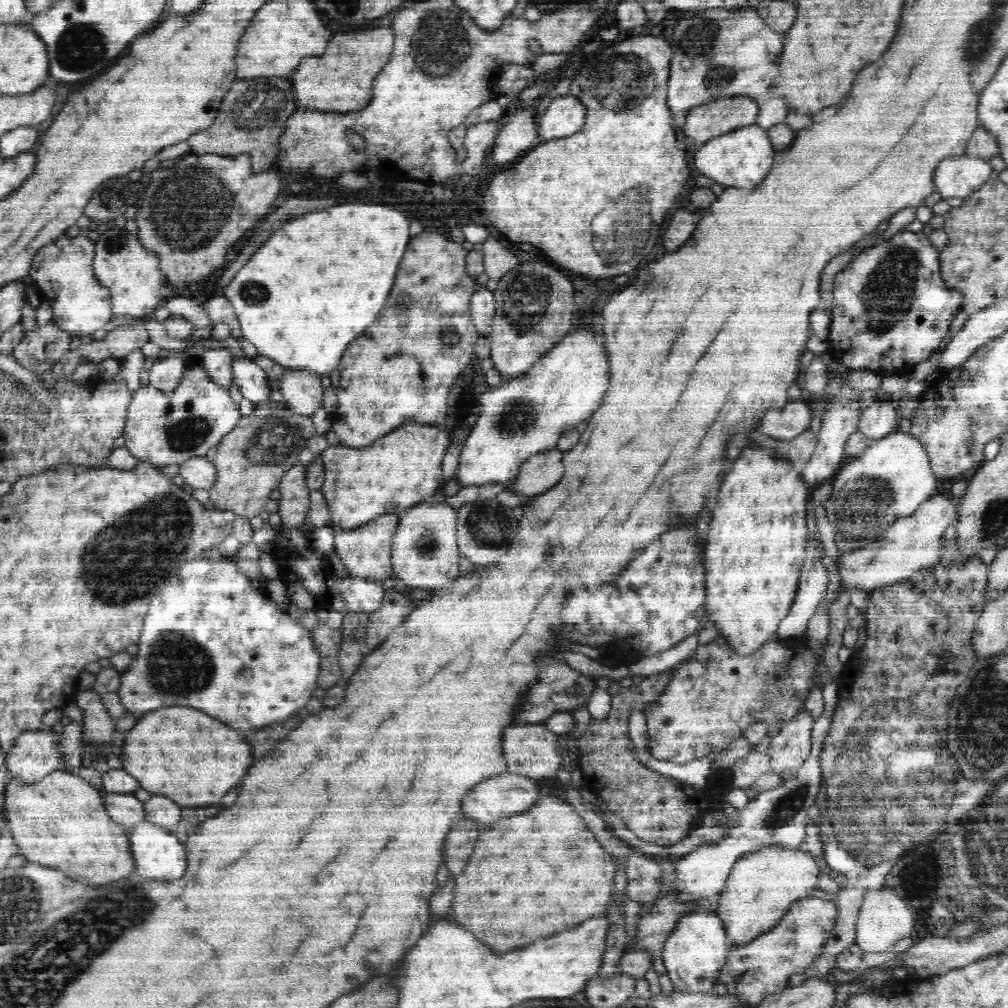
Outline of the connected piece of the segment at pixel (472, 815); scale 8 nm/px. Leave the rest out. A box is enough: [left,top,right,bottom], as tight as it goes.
[461,772,540,826]

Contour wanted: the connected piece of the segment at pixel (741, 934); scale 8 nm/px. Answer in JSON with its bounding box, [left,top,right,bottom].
[717,848,820,947]

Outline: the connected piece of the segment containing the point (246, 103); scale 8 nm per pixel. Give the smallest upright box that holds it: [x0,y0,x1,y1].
[188,76,296,172]

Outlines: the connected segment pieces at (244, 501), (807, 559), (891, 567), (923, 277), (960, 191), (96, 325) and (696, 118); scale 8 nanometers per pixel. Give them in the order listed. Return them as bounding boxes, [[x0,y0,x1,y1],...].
[[208,401,315,519],[774,531,828,639],[837,493,961,591],[826,231,965,374],[933,154,992,200],[30,235,114,335],[682,96,758,145]]

